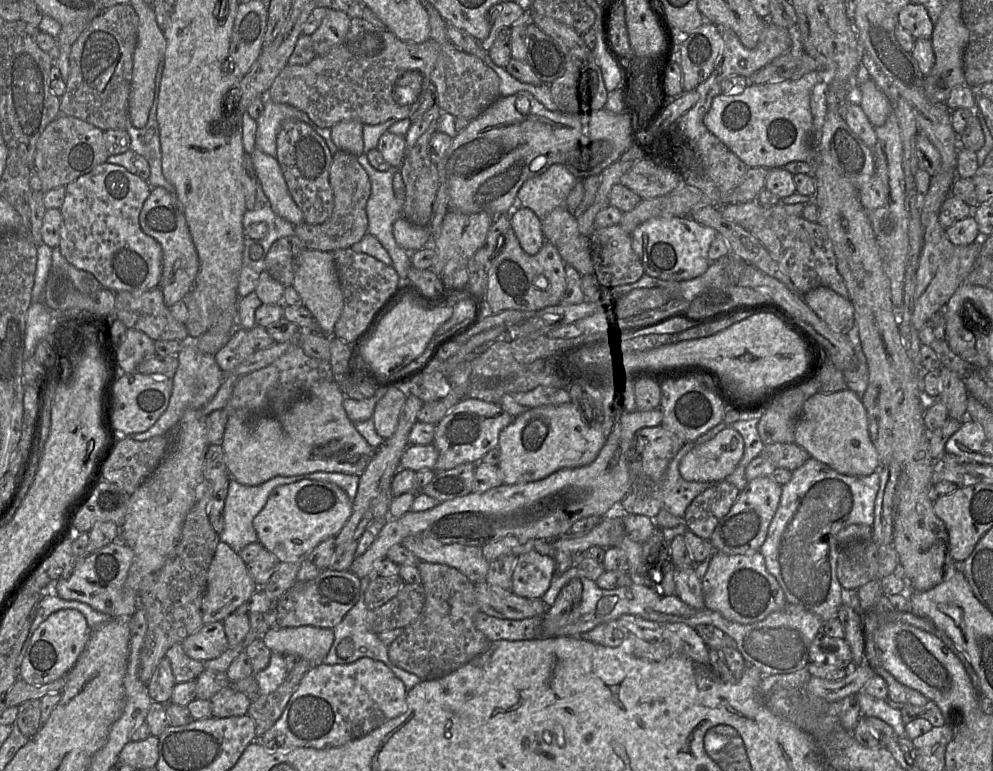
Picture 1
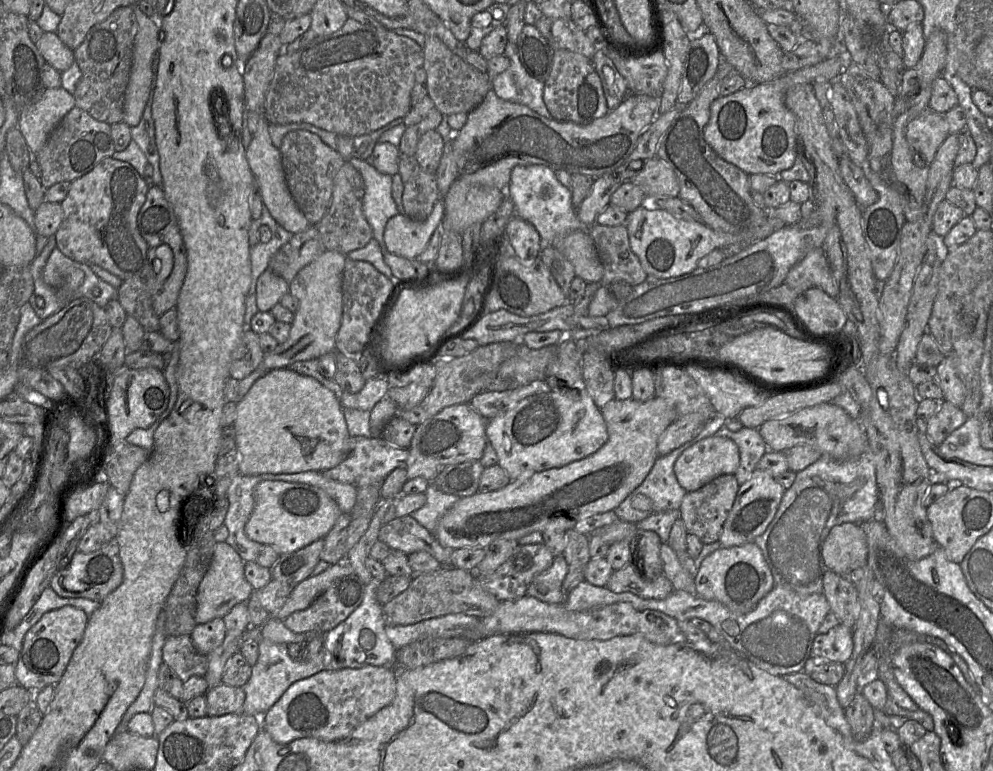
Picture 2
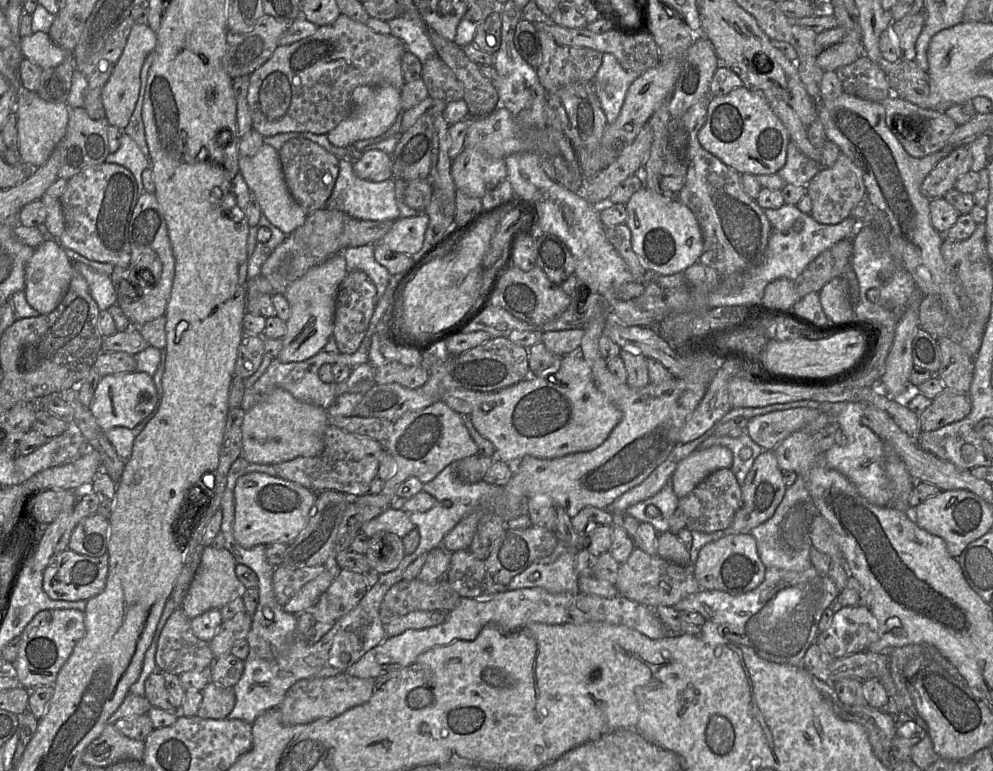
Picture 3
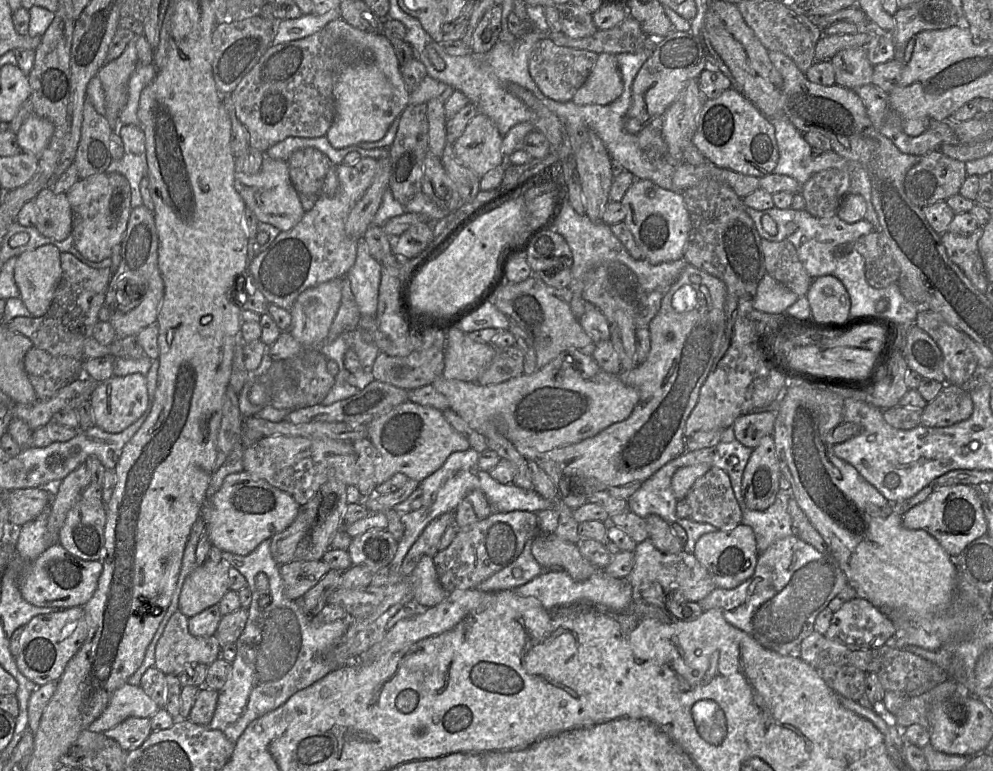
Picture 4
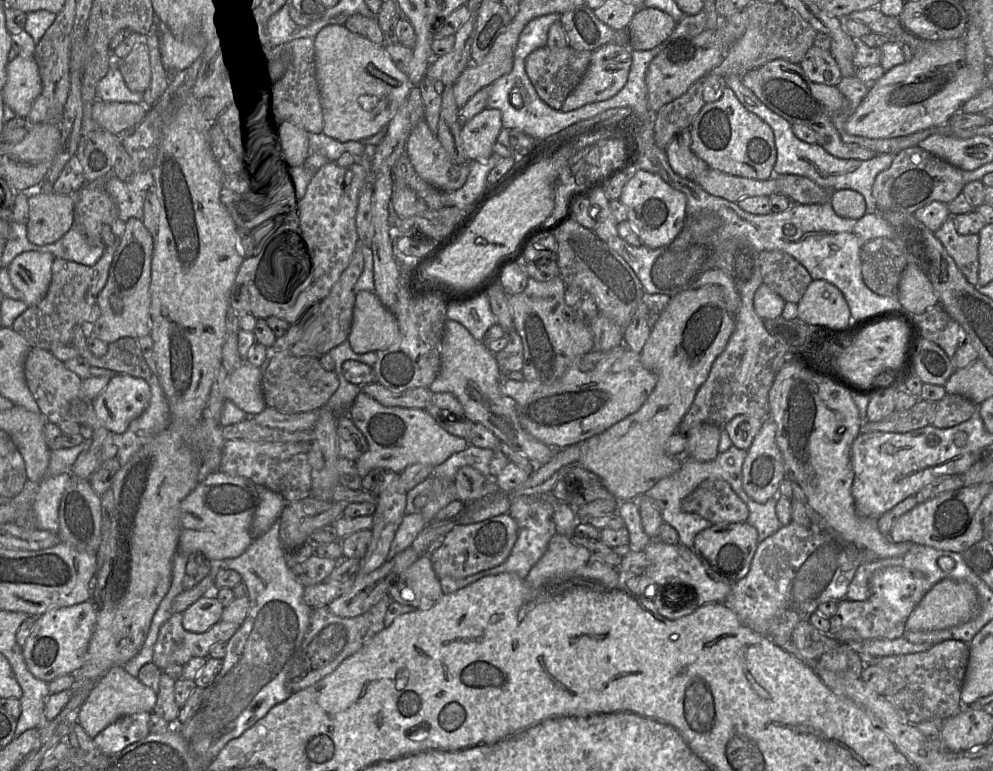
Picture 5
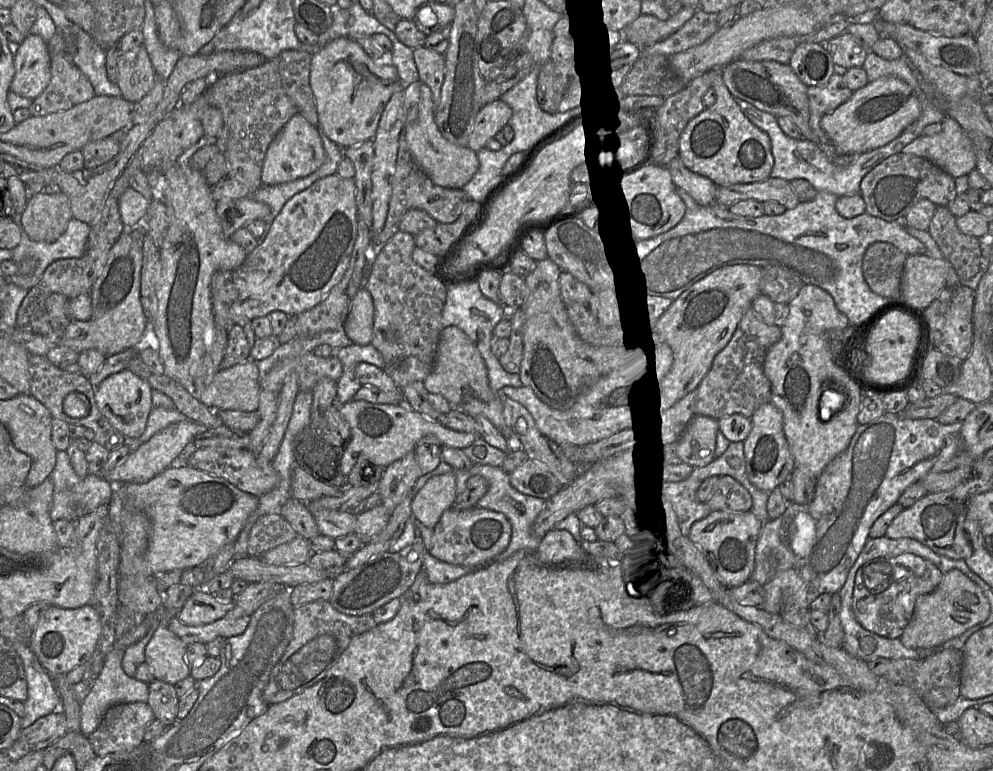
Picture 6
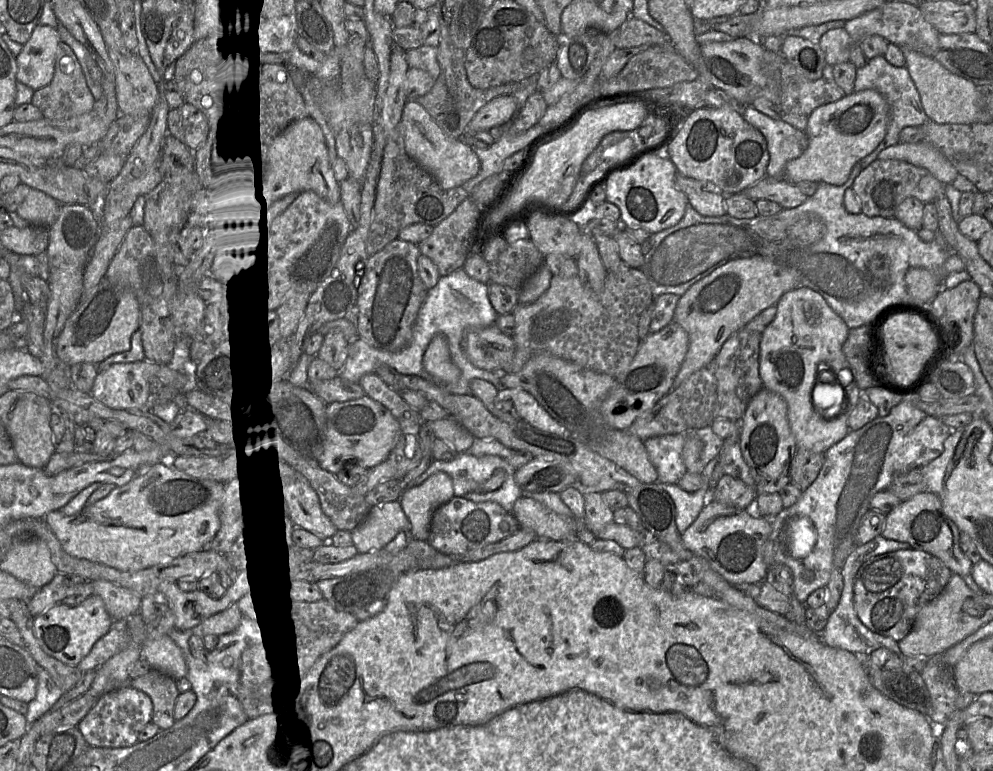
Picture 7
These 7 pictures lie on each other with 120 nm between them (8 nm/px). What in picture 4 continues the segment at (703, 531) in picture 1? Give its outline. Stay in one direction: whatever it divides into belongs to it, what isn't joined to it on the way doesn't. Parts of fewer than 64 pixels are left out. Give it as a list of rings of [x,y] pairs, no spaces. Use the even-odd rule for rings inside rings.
[[[711,467],[705,475],[698,478],[685,499],[691,508],[690,519],[695,522],[728,530],[742,521],[743,514],[730,478],[719,468]]]

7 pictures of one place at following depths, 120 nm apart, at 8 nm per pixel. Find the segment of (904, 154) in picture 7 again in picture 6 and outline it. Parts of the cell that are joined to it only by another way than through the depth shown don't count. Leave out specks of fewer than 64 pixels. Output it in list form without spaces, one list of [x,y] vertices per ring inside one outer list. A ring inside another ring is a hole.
[[[945,117],[942,123],[940,133],[919,136],[901,152],[930,161],[954,179],[969,174],[976,165],[972,140],[954,119]]]

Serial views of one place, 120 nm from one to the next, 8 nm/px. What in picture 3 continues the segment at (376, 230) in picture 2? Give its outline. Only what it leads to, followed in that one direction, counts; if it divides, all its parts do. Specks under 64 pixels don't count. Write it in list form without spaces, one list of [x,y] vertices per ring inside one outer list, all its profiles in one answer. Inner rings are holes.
[[[341,159],[338,177],[324,209],[342,211],[360,220],[395,221],[401,216],[396,201],[394,181],[394,179],[387,179],[382,182],[373,182],[361,179],[353,171],[353,162]]]

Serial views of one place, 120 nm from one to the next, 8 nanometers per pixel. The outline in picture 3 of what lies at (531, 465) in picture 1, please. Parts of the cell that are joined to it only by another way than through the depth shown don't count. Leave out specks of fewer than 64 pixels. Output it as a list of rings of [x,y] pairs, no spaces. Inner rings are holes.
[[[577,349],[562,356],[559,369],[546,377],[528,376],[515,385],[494,393],[495,405],[484,411],[475,408],[470,414],[475,429],[496,449],[496,459],[514,467],[525,456],[554,459],[568,454],[587,452],[603,444],[612,430],[621,422],[622,412],[596,387],[590,366]]]

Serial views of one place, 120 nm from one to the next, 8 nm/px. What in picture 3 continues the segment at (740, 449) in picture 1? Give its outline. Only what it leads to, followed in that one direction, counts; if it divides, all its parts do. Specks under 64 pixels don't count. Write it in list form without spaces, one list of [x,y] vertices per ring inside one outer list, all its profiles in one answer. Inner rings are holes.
[[[724,446],[693,451],[673,472],[671,485],[675,495],[679,499],[686,496],[710,474],[719,469],[730,469],[732,463],[733,453]]]

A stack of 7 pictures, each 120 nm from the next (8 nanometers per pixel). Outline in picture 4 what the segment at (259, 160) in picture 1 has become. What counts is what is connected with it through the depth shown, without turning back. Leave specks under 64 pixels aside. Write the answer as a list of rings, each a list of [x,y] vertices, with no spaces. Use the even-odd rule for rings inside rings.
[[[265,155],[257,174],[235,173],[234,188],[242,197],[246,208],[250,209],[259,222],[268,223],[280,231],[288,231],[301,221],[305,214],[289,176],[287,161]]]

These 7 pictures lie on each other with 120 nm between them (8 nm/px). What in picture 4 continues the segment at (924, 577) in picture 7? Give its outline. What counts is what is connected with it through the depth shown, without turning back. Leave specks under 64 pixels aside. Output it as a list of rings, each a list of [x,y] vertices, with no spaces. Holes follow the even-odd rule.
[[[863,598],[845,602],[833,613],[826,638],[851,649],[874,649],[895,634],[893,622]]]

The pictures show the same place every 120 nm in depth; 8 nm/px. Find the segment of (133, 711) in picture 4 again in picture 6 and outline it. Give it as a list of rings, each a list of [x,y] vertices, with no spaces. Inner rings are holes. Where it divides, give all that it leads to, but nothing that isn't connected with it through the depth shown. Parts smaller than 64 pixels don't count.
[[[115,644],[107,653],[103,668],[95,680],[89,694],[81,702],[80,706],[80,729],[87,737],[99,726],[106,711],[117,704],[148,702],[149,685],[146,682],[128,676],[121,665],[125,649]]]

